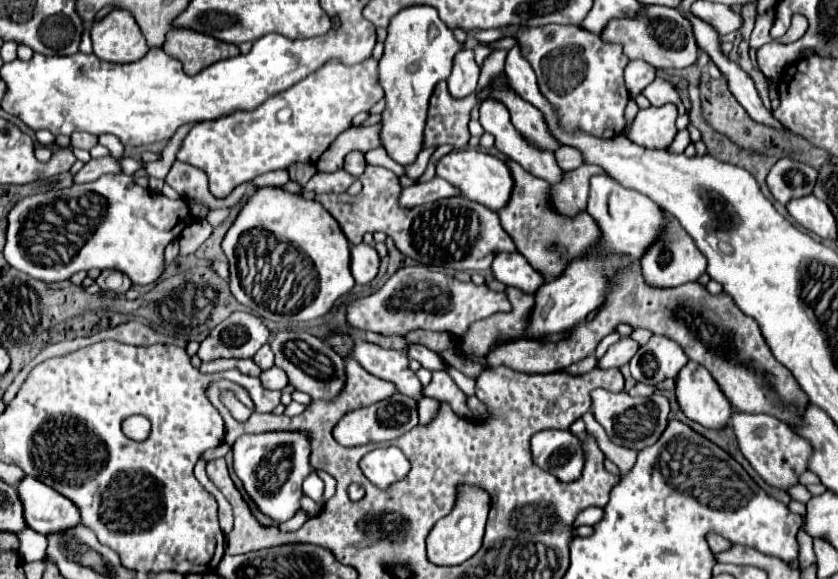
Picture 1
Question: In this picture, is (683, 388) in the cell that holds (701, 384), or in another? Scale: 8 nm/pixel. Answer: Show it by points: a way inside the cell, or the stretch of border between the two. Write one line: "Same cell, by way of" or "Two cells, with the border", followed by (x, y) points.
Same cell, by way of (692, 388)

